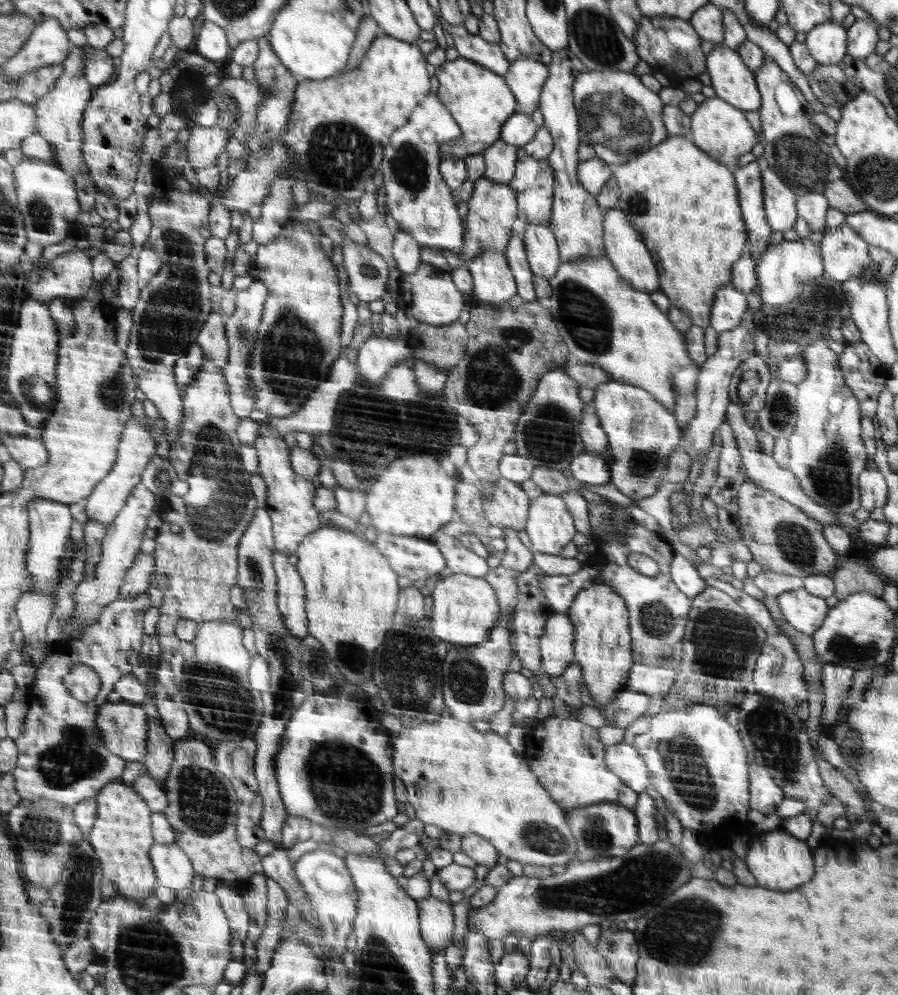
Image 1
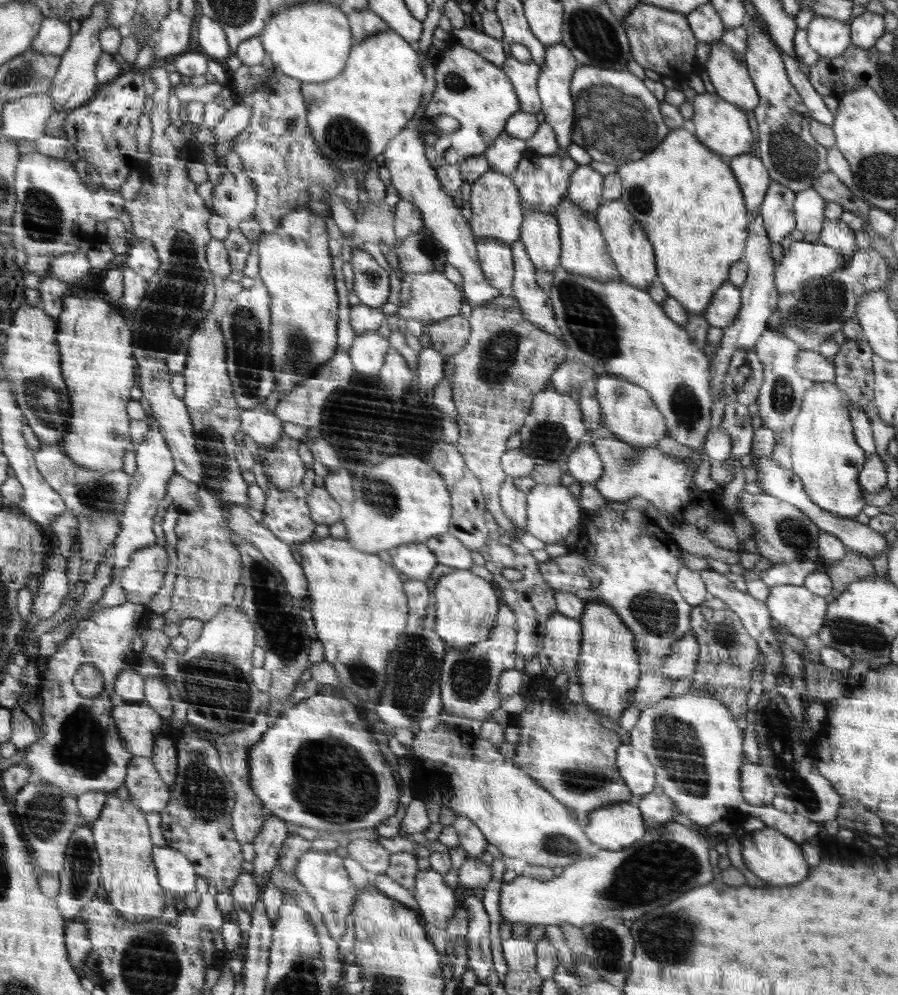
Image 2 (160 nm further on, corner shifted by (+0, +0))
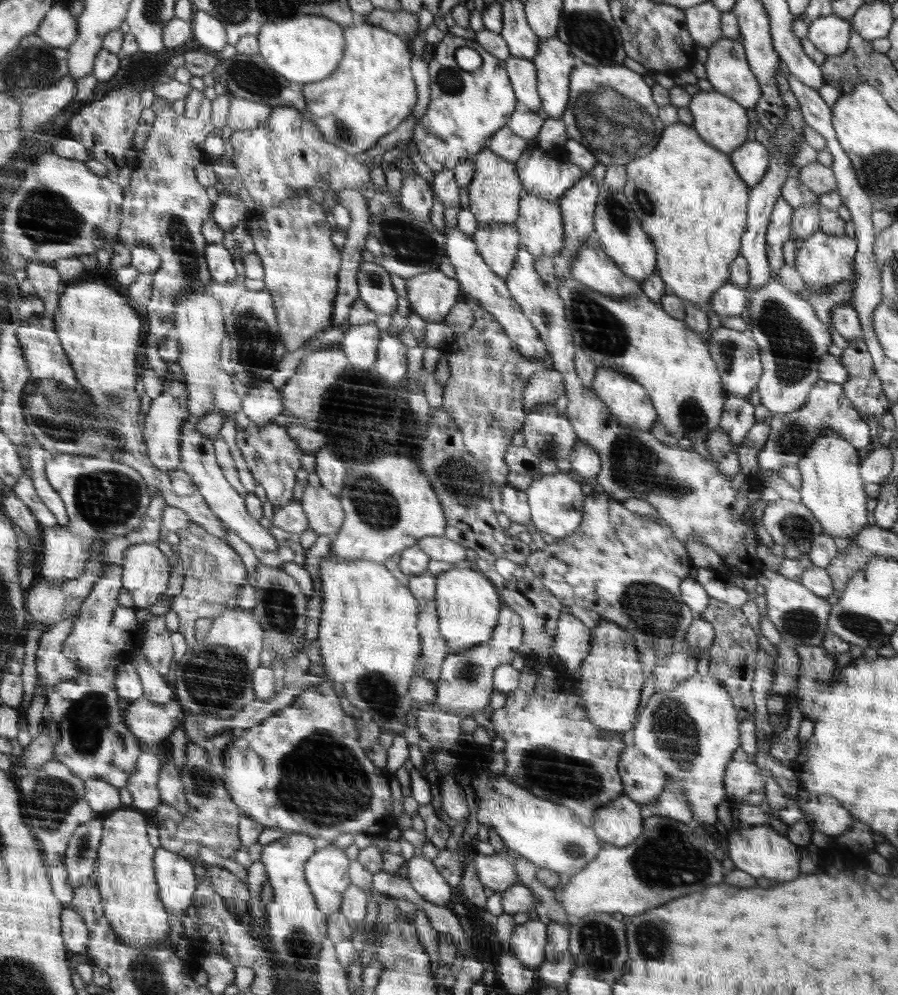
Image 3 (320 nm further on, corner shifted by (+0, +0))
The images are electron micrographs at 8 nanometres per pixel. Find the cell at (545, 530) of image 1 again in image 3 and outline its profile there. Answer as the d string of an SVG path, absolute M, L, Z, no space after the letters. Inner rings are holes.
M558 473L542 475L525 490L528 494L529 508L532 510L532 522L537 531L544 531L554 538L570 535L581 526L582 508L585 508L583 488L572 480L570 474Z

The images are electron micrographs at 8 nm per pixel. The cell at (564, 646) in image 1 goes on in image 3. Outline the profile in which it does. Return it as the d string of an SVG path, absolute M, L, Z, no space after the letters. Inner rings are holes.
M564 611L559 616L557 633L553 638L553 649L564 662L567 672L580 667L588 656L591 633L591 630L573 614Z

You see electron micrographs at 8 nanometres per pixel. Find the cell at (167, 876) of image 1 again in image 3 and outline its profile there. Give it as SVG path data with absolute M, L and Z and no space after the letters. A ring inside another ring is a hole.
M160 847L156 857L156 876L161 887L161 900L164 900L170 916L178 916L189 923L184 910L190 908L196 890L196 874L192 864L181 855Z

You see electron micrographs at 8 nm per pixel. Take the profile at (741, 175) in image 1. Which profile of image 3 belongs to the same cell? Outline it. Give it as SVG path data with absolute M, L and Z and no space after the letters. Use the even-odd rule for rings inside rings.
M754 139L738 147L730 155L736 172L752 190L769 167L769 150Z

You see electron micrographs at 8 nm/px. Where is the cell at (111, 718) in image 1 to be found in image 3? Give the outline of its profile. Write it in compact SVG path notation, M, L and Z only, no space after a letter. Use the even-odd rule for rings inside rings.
M144 696L131 701L125 712L130 732L148 746L169 738L186 715L177 700L160 704Z

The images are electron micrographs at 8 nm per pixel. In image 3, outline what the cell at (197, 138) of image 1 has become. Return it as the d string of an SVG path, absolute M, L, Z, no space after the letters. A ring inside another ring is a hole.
M232 96L228 112L228 126L233 131L260 127L265 124L270 115L270 106L266 105Z

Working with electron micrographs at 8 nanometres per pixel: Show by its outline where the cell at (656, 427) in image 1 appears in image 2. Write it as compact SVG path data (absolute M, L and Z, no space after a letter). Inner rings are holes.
M602 375L595 380L596 396L602 411L602 426L610 429L614 436L620 440L646 450L646 448L657 448L658 443L668 435L668 425L665 417L654 404L650 394L640 385L614 375Z

